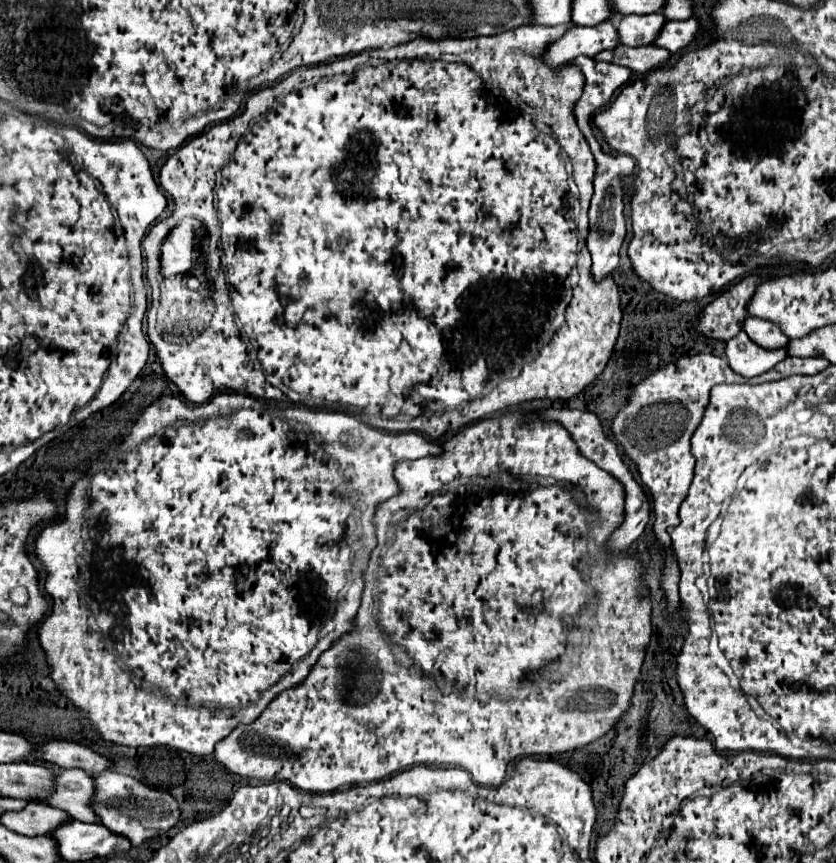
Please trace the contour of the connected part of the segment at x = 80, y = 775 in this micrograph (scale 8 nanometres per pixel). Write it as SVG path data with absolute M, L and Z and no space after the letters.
M58 769L56 793L46 803L66 811L72 819L82 823L98 823L90 799L94 799L94 777L84 769Z

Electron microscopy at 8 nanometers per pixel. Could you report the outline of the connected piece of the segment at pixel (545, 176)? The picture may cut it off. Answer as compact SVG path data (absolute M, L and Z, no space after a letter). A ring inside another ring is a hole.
M570 23L570 25L556 25L556 27L542 27L542 25L526 25L526 27L518 27L518 29L512 29L512 31L506 31L506 33L500 33L500 35L492 35L492 37L472 37L472 39L450 39L450 37L446 37L446 39L440 39L440 41L434 41L434 39L426 39L426 37L422 37L422 35L410 35L410 37L412 37L412 41L408 41L408 43L402 43L402 45L398 45L398 47L392 47L392 49L388 49L388 51L382 51L382 49L374 49L374 51L362 51L362 53L358 53L358 55L350 55L350 57L342 57L342 59L334 59L334 61L330 61L330 63L320 63L320 65L314 65L314 67L306 67L306 69L302 69L302 67L300 67L300 69L296 69L296 71L292 71L292 73L290 73L290 75L288 75L288 77L284 77L284 79L282 79L282 81L278 81L278 83L274 83L274 85L270 85L270 87L264 87L264 89L260 89L260 91L258 91L258 93L254 93L254 95L252 95L252 97L274 97L274 99L248 99L248 101L246 101L246 107L244 107L244 111L242 111L242 113L240 113L240 115L236 115L236 117L232 117L232 119L228 119L228 121L226 121L226 127L224 127L224 123L218 123L218 125L212 125L212 127L208 127L208 129L206 129L206 131L202 131L202 135L196 135L196 137L194 137L194 139L190 139L190 141L186 141L186 143L184 143L184 145L182 145L182 147L180 147L180 149L178 149L178 151L176 151L176 153L174 153L174 155L172 155L172 157L170 157L170 159L168 159L168 161L166 161L166 163L164 163L164 165L162 165L162 169L160 169L160 185L162 185L162 187L164 187L164 191L166 191L166 193L168 193L168 195L170 195L170 197L172 197L172 215L170 215L170 217L168 217L168 219L164 219L164 221L160 221L160 223L156 223L156 225L154 225L154 227L152 227L152 231L150 231L150 233L148 233L148 235L146 235L146 239L144 239L144 251L146 251L146 279L148 279L148 283L150 283L150 287L152 287L152 307L150 307L150 309L148 309L148 313L146 313L146 321L148 321L148 337L150 337L150 341L152 341L152 345L154 345L154 347L156 347L156 353L158 353L158 359L160 359L160 365L162 365L162 369L164 369L164 373L166 373L166 377L168 377L168 379L170 379L170 381L172 381L172 383L174 383L174 385L176 385L176 387L178 387L178 389L180 389L180 391L182 391L182 395L184 395L184 397L186 397L186 401L190 401L190 403L204 403L204 401L208 401L208 399L210 399L210 397L212 397L212 395L214 395L214 393L218 393L218 391L236 391L236 393L248 393L248 395L254 395L254 397L262 397L262 399L276 399L276 401L284 401L284 391L282 391L282 389L280 389L280 391L278 391L278 387L274 387L274 385L272 385L272 383L270 383L270 381L268 381L268 379L266 379L266 381L262 381L262 375L264 375L264 377L276 377L276 379L280 379L280 381L282 381L282 383L284 383L284 385L286 385L286 387L290 387L290 389L292 389L292 391L294 391L294 393L298 393L298 395L300 395L300 397L302 397L302 399L304 399L304 401L308 401L308 403L310 403L310 405L312 405L312 407L314 407L314 409L320 409L320 411L342 411L342 413L344 413L344 411L350 411L350 409L352 409L352 411L360 411L360 413L348 413L348 415L352 415L352 417L356 417L356 419L360 419L360 421L364 421L364 423L368 423L368 425L372 425L372 427L378 427L378 429L386 429L386 431L392 431L392 433L400 433L400 431L418 431L418 433L424 433L424 435L428 435L428 437L430 437L430 439L442 439L442 437L444 437L444 435L446 435L446 433L448 433L448 431L456 431L456 429L462 429L462 427L466 427L466 425L470 425L470 423L476 423L476 421L480 421L480 419L484 419L484 417L488 417L488 415L494 415L494 413L498 413L498 411L502 411L502 407L512 407L512 405L518 405L518 403L524 403L524 401L532 401L532 399L542 399L542 397L550 397L550 399L570 399L570 397L574 397L574 395L578 395L578 393L580 393L580 391L582 391L582 389L584 389L584 387L588 387L588 385L590 385L590 383L592 383L592 381L594 381L594 379L596 379L596 377L598 377L598 375L600 375L600 373L602 373L602 371L604 371L604 367L606 367L606 363L608 363L608 359L610 359L610 357L612 357L612 353L614 353L614 345L616 345L616 339L618 339L618 331L620 331L620 321L622 321L622 307L620 307L620 291L618 291L618 285L616 285L616 281L614 281L614 277L612 277L612 275L608 275L608 277L606 277L606 279L602 279L602 283L594 283L594 279L590 279L590 267L592 267L592 261L590 261L590 253L588 253L588 249L586 249L586 235L588 235L588 207L590 207L590 199L592 199L592 195L594 195L594 171L596 171L596 163L594 163L594 157L592 157L592 151L590 151L590 147L588 147L588 143L586 143L586 137L584 137L584 135L582 135L582 131L580 131L580 129L578 129L578 123L576 123L576 119L574 119L574 103L576 103L576 101L578 101L578 99L580 99L580 97L582 97L582 91L584 91L584 75L582 75L582 71L578 71L578 67L574 67L574 65L560 65L560 67L548 67L548 65L546 65L546 61L544 61L544 55L546 55L546 53L544 53L544 51L546 51L546 47L550 47L550 43L554 43L554 39L560 39L560 37L562 37L562 35L564 35L564 33L566 33L566 31L568 31L568 29L570 29L570 27L576 27L576 25L574 25L574 23ZM412 45L414 45L414 53L416 53L416 55L418 55L418 57L404 57L404 53L410 53L410 47L412 47ZM434 57L458 57L458 59L460 59L460 61L444 61L444 59L434 59ZM528 105L532 105L532 107L534 107L534 115L536 115L536 117L540 117L540 119L542 119L542 121L544 121L544 123L548 123L548 125L550 125L550 127L552 127L552 129L554 129L554 137L556 137L556 139L560 139L560 145L558 145L558 141L556 141L556 139L554 139L554 137L552 137L552 135L546 135L546 133L542 133L542 131L540 131L540 129L538 129L538 127L536 127L536 125L534 125L534 121L532 121L532 115L530 115L530 107L528 107ZM560 147L562 147L562 149L564 149L564 151L566 151L566 155L568 155L568 157L570 157L570 161L572 161L572 165L574 165L574 171L572 171L572 177L574 177L574 181L576 181L576 185L578 185L578 191L580 191L580 205L582 205L582 213L580 213L580 217L578 217L578 225L576 225L576 221L574 221L574 219L572 219L572 215L570 215L570 213L568 213L568 201L566 201L566 195L568 195L568 173L566 173L566 165L564 165L564 153L562 153L562 149L560 149ZM216 171L218 171L218 173L220 173L220 177L222 177L222 179L220 179L220 185L218 185L218 189L216 189L216 195L218 195L218 207L216 207L216 209L215 209L215 207L214 207L214 196L215 196L215 194L214 194L214 179L216 179ZM186 215L194 215L194 216L196 216L196 217L198 217L198 218L200 218L200 219L201 219L201 221L202 221L202 222L203 222L203 224L204 224L204 225L205 225L205 227L206 227L206 230L207 230L207 235L206 235L206 236L207 236L207 238L208 238L208 239L207 239L207 243L208 243L208 246L209 246L209 249L210 249L210 250L214 250L214 251L215 251L215 250L217 250L217 246L218 246L218 241L219 241L219 239L220 239L220 249L222 249L222 261L224 261L224 271L226 271L226 279L225 279L225 275L224 275L224 274L223 274L223 273L221 273L221 274L219 274L219 275L218 275L218 276L217 276L217 277L216 277L216 278L215 278L215 279L214 279L214 280L213 280L213 285L218 285L218 287L220 287L220 285L222 285L222 287L224 287L224 289L226 289L226 293L228 293L228 297L230 297L230 305L232 305L232 311L228 311L228 309L222 309L222 311L206 311L206 313L204 313L204 311L200 311L200 313L190 313L190 311L188 311L188 313L184 313L184 311L174 311L174 309L172 309L172 311L170 311L170 309L166 309L166 307L172 307L172 305L166 305L166 303L164 303L164 301L160 301L160 289L158 289L158 287L160 287L160 283L162 283L162 275L160 275L160 243L162 243L162 241L164 241L164 237L166 237L166 235L168 235L168 231L170 231L170 229L172 229L172 227L174 227L174 225L176 225L176 223L180 223L180 221L182 221L182 219L184 219L184 217L186 217ZM576 253L578 253L578 273L580 273L580 281L578 281L578 287L574 287L574 295L572 295L572 301L570 301L570 307L566 307L566 305L568 305L568 303L566 303L566 293L564 293L564 289L566 289L566 281L568 281L568 277L570 277L570 273L572 273L572 269L574 269L574 267L576 267ZM564 311L568 311L568 317L566 317L566 321L564 321L564 317L560 317L560 313L564 313ZM234 319L238 319L238 327L240 327L240 331L238 331L238 327L236 327L236 325L234 325L234 323L232 323L232 321L234 321ZM242 333L244 333L244 337L248 337L248 341L250 341L250 345L252 345L252 349L254 349L254 355L256 355L256 361L254 361L254 359L250 359L250 347L246 347L246 343L242 343Z

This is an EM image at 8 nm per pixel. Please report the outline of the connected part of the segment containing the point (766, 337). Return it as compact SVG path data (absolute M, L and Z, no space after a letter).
M748 317L742 329L748 333L752 341L756 341L764 349L780 349L786 347L790 341L786 339L786 335L782 335L782 331L778 331L778 327L774 327L774 323L766 323L766 319L762 321L762 319Z

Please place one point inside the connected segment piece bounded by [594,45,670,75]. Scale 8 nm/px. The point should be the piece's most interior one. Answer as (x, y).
(642, 60)

